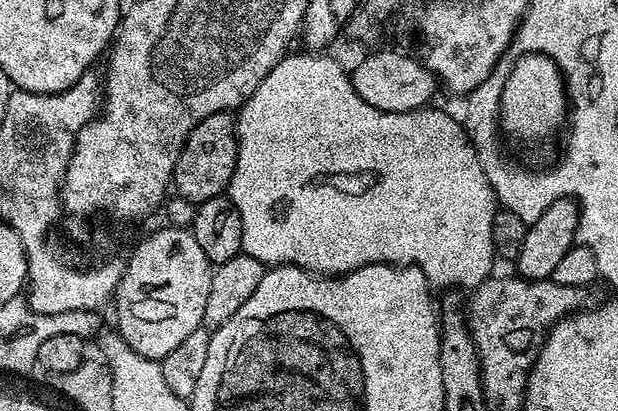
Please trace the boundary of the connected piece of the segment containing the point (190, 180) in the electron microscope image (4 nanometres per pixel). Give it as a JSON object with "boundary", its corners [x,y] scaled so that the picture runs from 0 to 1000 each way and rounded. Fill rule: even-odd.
{"boundary":[[[359,270],[345,275],[345,285],[332,285],[332,294],[316,307],[312,324],[306,324],[293,363],[293,382],[286,382],[280,455],[288,482],[303,484],[320,499],[362,472],[374,445],[385,370],[382,282],[372,270]]]}

